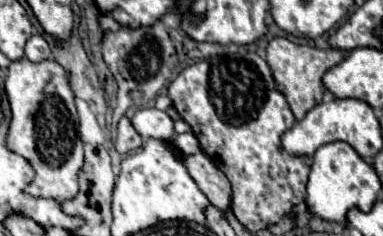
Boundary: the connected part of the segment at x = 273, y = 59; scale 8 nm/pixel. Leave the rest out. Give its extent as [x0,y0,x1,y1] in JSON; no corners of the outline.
[266,38,346,120]

